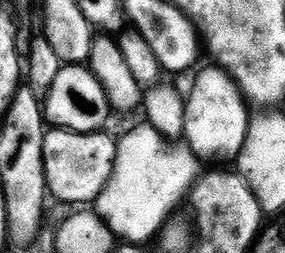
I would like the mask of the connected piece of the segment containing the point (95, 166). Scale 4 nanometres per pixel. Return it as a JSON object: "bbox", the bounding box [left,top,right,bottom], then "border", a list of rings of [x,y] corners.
{"bbox":[44,128,117,207],"border":[[[49,128],[44,134],[44,178],[49,194],[72,207],[88,207],[97,202],[110,183],[114,171],[117,138],[111,132],[75,133]]]}

